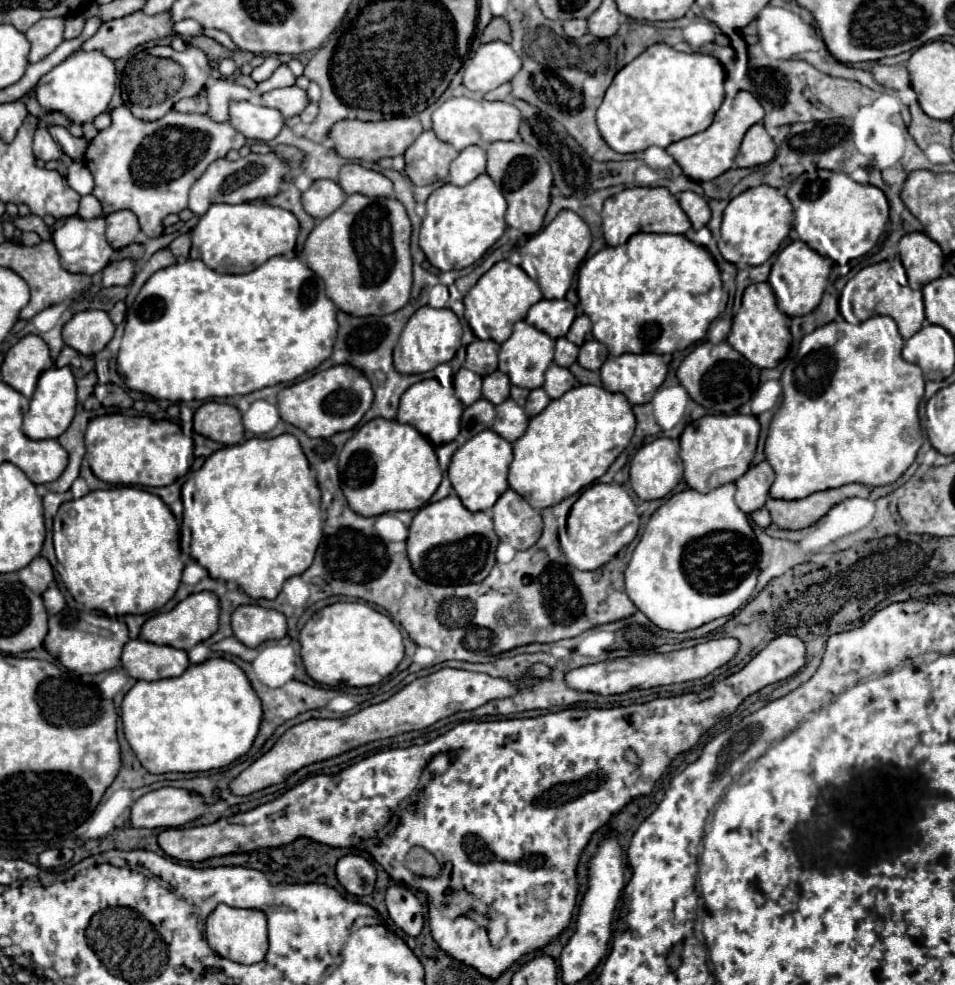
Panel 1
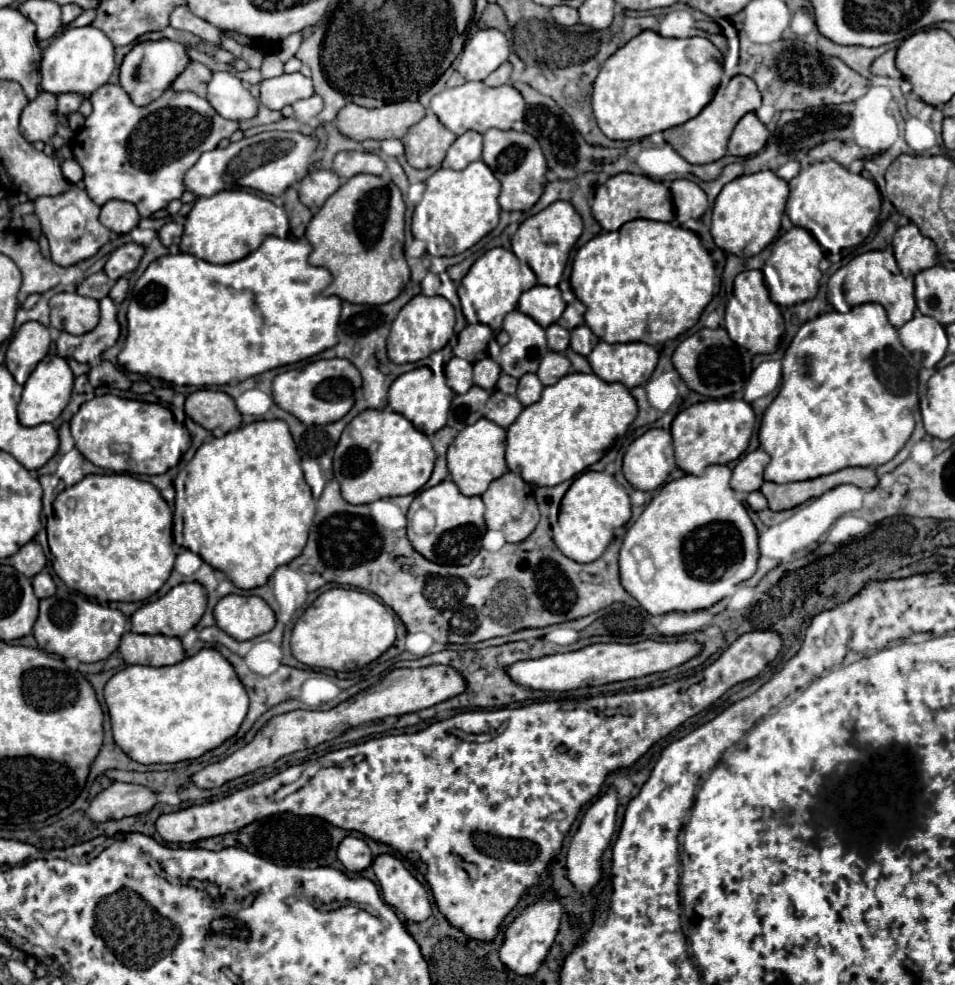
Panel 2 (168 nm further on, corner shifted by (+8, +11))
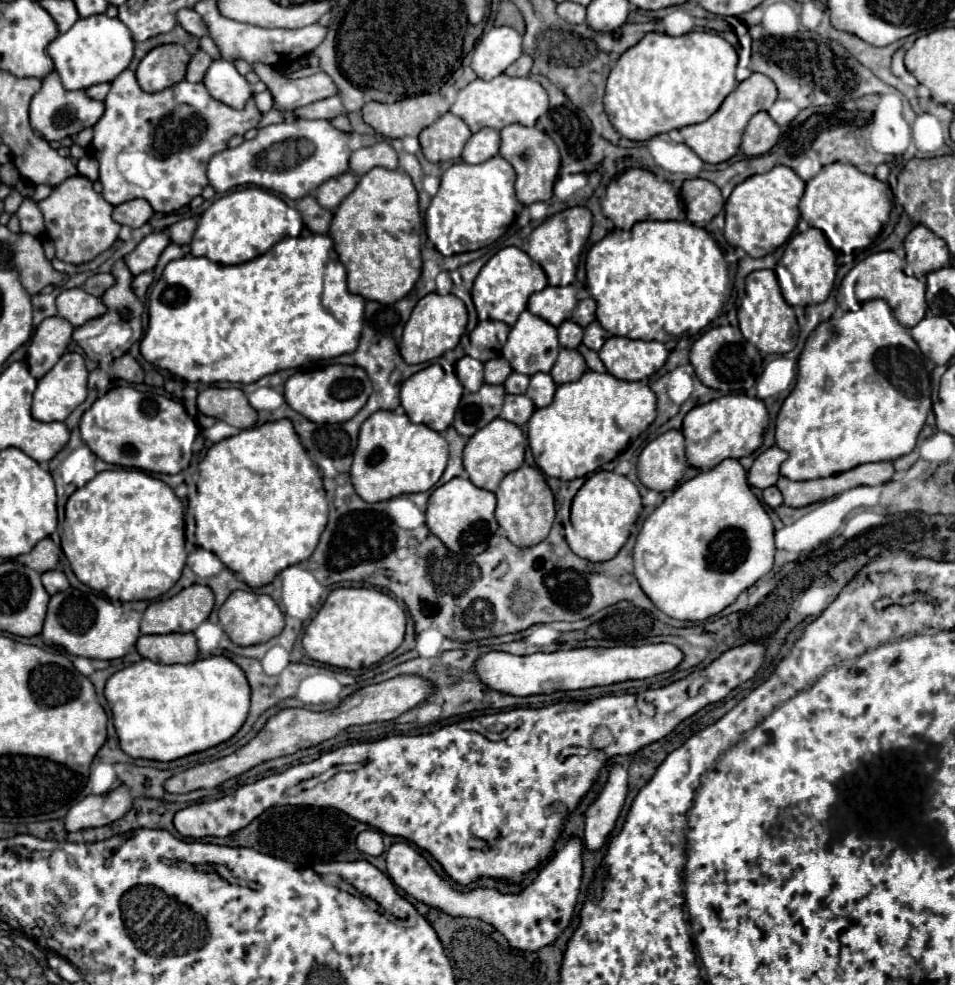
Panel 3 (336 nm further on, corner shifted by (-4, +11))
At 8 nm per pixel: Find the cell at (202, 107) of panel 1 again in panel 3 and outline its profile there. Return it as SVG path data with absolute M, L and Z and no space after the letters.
M200 49L200 51L192 57L192 61L190 61L190 65L188 65L186 81L190 81L190 83L202 83L202 81L204 81L204 75L206 75L206 71L208 71L210 65L212 65L210 55Z

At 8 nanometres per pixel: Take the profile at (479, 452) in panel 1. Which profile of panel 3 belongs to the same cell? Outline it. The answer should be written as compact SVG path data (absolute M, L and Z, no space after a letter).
M498 417L470 437L470 441L464 447L462 459L464 459L464 469L468 473L468 479L476 487L486 491L496 491L500 481L524 463L524 453L526 453L526 437L520 431L520 427Z

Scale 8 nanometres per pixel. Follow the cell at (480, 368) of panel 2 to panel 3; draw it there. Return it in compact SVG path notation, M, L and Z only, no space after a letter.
M496 357L496 359L484 363L484 381L486 383L502 385L510 373L512 373L512 367L508 365L508 361L504 361L504 357Z

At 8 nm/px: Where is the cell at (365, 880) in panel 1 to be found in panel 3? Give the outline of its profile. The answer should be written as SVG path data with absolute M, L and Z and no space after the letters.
M368 829L368 831L362 831L356 839L356 847L360 853L366 853L366 855L382 855L384 851L384 843L382 843L382 835L374 829Z

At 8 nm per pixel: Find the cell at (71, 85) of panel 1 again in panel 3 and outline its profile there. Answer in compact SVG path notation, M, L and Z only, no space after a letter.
M106 15L78 19L48 45L48 55L54 59L54 69L64 89L88 89L98 83L112 83L130 65L132 53L134 41L128 27L120 19L110 19Z

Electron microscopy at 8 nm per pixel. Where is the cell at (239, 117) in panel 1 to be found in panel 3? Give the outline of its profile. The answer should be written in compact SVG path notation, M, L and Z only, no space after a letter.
M226 59L214 61L210 65L204 77L204 85L216 101L232 109L244 109L246 101L254 95L252 85L246 81L246 77L240 75L234 63Z

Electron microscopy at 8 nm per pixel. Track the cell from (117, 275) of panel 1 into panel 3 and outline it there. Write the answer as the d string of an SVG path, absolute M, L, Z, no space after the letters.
M150 233L146 235L138 247L124 257L126 267L130 269L130 273L136 277L144 271L152 271L160 253L166 249L166 245L170 243L170 237L166 233Z

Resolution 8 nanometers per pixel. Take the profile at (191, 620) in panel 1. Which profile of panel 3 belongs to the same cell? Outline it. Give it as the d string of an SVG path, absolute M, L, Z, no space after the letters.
M190 585L178 595L154 601L142 613L142 633L190 633L204 623L214 607L214 593L206 585Z

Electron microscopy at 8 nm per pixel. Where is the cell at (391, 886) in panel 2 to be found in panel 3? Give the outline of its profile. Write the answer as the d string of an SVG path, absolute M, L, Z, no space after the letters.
M570 839L540 871L536 881L520 891L518 895L500 895L494 889L474 889L474 891L456 891L448 885L436 871L428 865L428 861L408 843L394 843L386 853L386 867L390 879L404 889L416 901L436 907L450 917L478 917L490 925L494 925L510 943L510 947L520 951L540 951L546 945L552 945L568 927L576 897L580 891L582 877L582 841Z

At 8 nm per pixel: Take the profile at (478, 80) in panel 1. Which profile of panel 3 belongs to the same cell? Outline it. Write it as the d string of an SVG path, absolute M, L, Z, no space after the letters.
M492 27L484 33L474 49L472 69L474 73L490 81L504 73L522 55L522 37L512 27Z

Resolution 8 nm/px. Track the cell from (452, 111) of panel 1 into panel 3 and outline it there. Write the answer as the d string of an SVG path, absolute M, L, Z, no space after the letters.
M498 75L492 81L476 79L476 81L468 83L464 89L458 91L456 101L452 103L450 111L456 117L460 117L470 127L472 133L476 133L484 127L504 129L506 125L512 125L512 123L532 127L538 121L538 117L548 111L548 95L546 95L544 87L530 77L514 79L508 75Z

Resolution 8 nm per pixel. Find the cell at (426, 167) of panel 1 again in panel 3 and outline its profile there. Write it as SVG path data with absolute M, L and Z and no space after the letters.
M446 113L420 133L422 153L430 163L458 159L470 135L468 125L460 117Z

